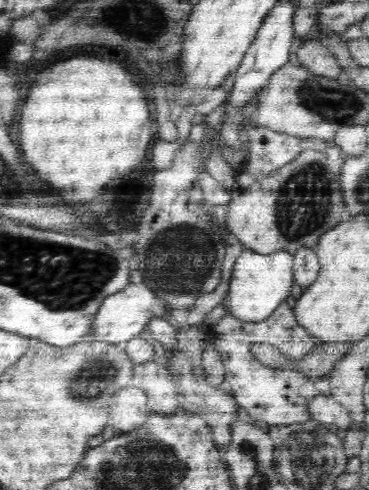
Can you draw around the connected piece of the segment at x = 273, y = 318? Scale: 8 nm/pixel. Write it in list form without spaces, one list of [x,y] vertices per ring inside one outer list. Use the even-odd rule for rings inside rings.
[[[280,303],[262,322],[246,322],[226,314],[207,335],[208,341],[212,341],[220,351],[225,368],[225,381],[230,384],[239,408],[246,409],[254,419],[264,420],[269,425],[293,425],[312,419],[306,409],[306,401],[311,401],[319,391],[314,383],[308,381],[309,377],[297,374],[293,369],[263,365],[250,349],[252,344],[271,344],[290,361],[302,360],[308,352],[317,350],[317,339],[297,323],[293,308],[288,303]]]

